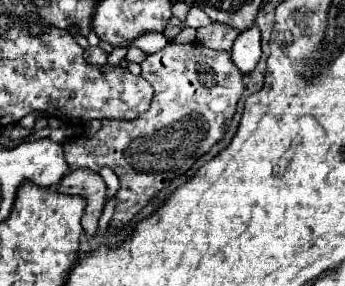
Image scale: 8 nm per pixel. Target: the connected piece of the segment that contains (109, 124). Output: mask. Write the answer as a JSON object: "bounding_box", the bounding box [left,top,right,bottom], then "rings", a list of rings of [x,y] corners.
{"bounding_box":[64,42,244,228],"rings":[[[168,42],[142,62],[140,74],[154,88],[152,104],[142,116],[136,120],[102,120],[100,132],[92,138],[86,134],[64,142],[70,170],[90,168],[98,172],[102,166],[110,166],[118,174],[120,188],[110,222],[114,228],[130,222],[174,176],[184,174],[198,156],[224,136],[244,92],[244,76],[234,68],[230,52],[210,50],[198,42]]]}

